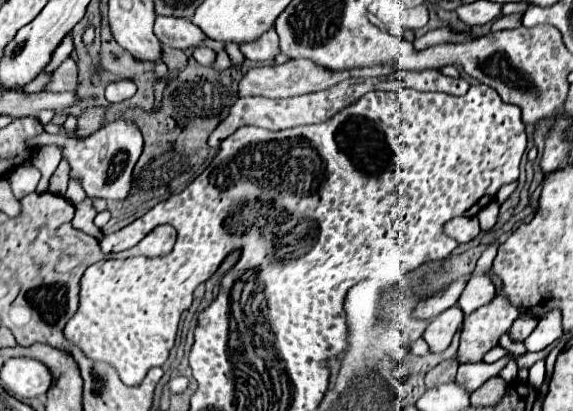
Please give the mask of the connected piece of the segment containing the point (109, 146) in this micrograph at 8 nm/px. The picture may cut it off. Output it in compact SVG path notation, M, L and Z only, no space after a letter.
M123 117L103 125L97 129L93 135L85 139L71 139L65 133L51 135L51 133L41 133L41 137L31 139L29 143L55 143L61 147L63 157L69 161L71 171L69 177L77 179L81 187L85 189L87 197L103 197L103 199L125 199L131 187L131 175L133 167L141 155L143 149L143 139L133 121L127 121Z

